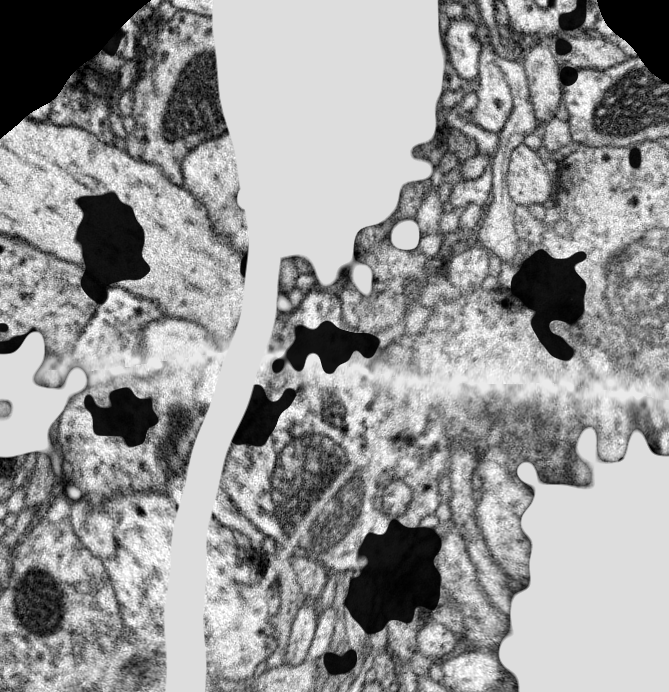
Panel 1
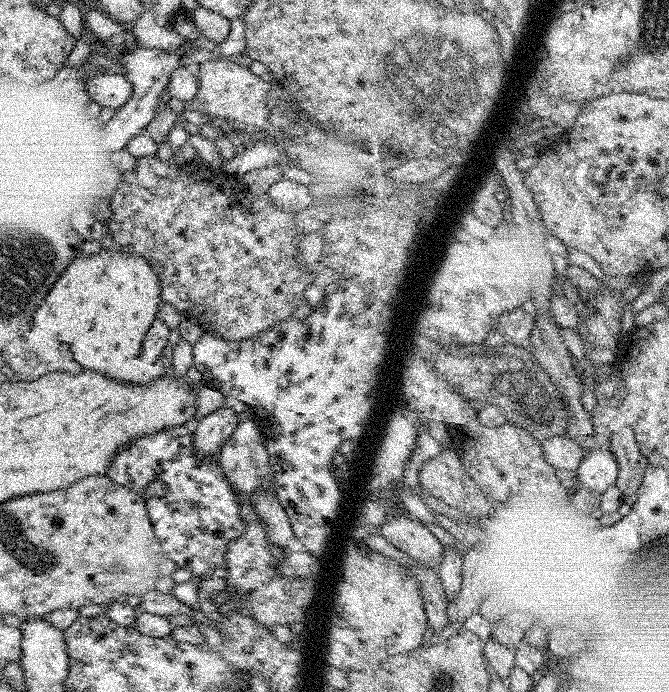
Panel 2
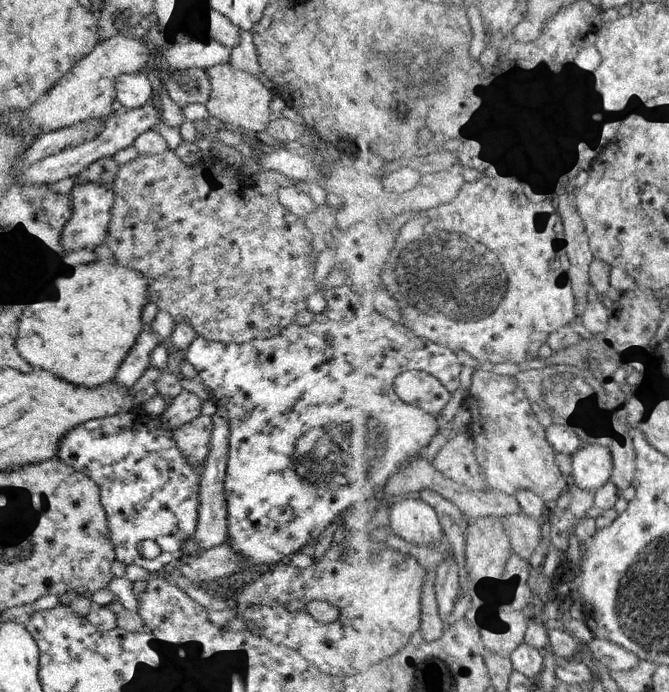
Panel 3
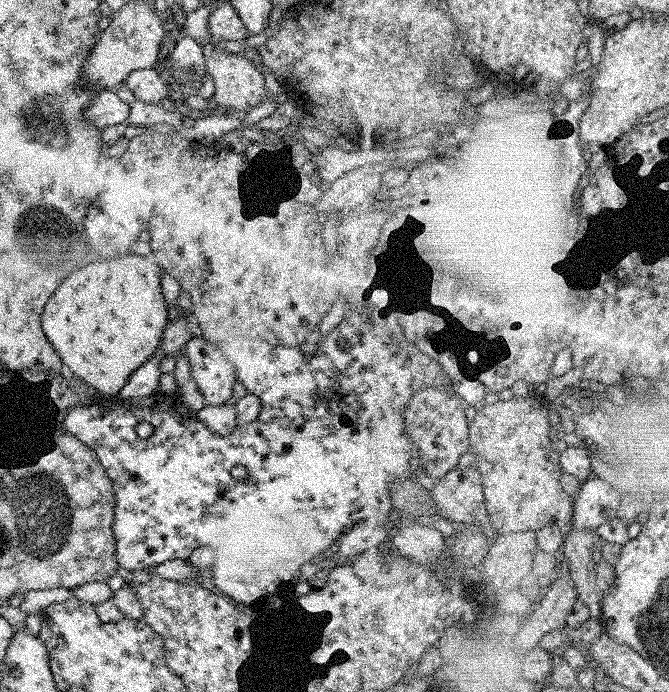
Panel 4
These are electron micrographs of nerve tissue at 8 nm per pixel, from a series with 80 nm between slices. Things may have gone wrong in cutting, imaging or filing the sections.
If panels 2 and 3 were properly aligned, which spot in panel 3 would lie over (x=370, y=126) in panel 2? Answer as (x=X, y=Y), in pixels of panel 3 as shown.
(x=362, y=132)

